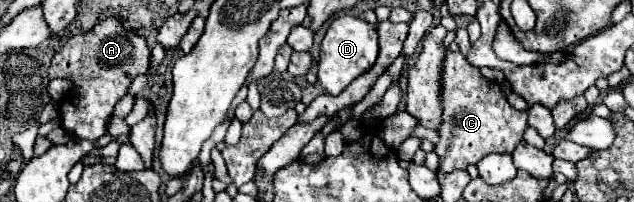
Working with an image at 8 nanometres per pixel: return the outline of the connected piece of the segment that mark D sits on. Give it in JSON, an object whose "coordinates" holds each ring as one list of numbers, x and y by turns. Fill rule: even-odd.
{"coordinates":[[338,17,330,23,324,39,322,39,322,51,318,61,318,85,328,95,340,95,346,85,350,85,356,77,366,73,378,55,378,33,376,27,358,19,358,17]]}

